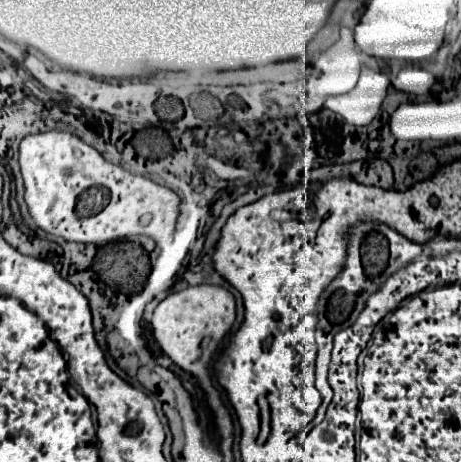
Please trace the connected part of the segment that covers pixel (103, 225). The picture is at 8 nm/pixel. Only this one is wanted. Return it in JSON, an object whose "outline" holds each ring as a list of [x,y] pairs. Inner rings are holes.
{"outline":[[[63,130],[29,134],[19,144],[19,158],[25,180],[25,204],[33,222],[41,230],[71,242],[111,242],[131,234],[145,234],[155,242],[173,240],[173,230],[179,216],[179,196],[173,190],[151,182],[149,178],[131,174],[121,166],[107,162],[93,146],[85,144],[75,134]]]}

